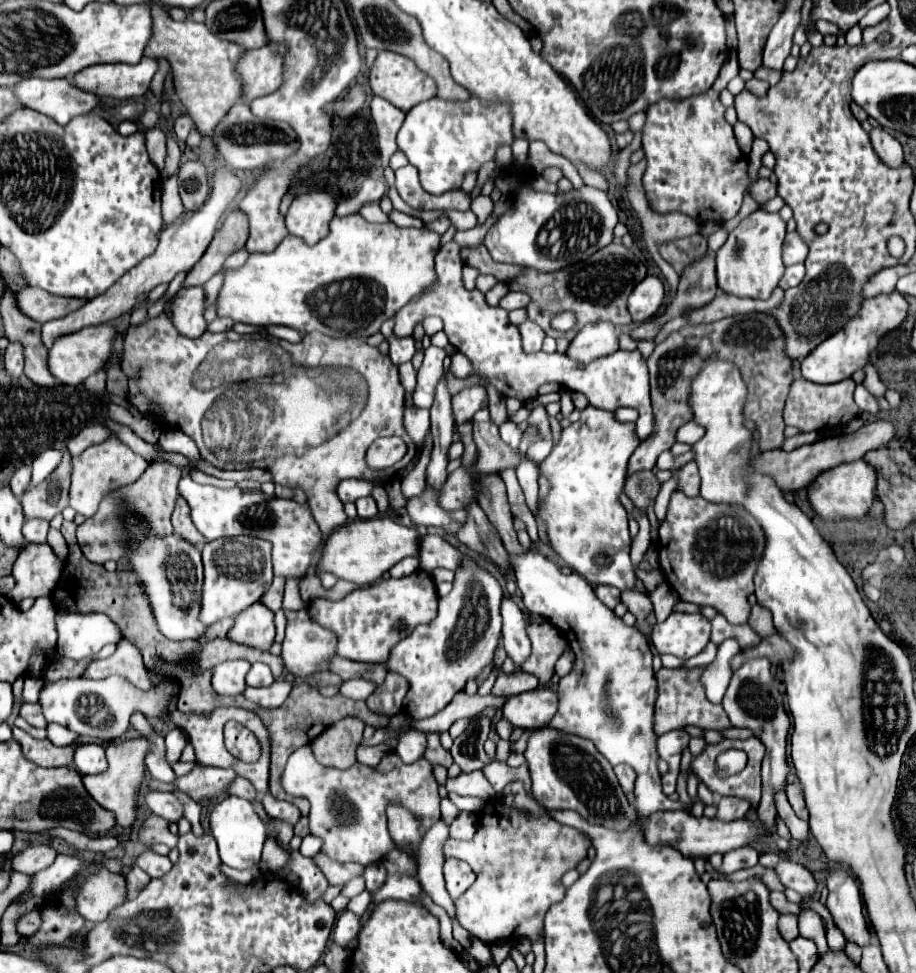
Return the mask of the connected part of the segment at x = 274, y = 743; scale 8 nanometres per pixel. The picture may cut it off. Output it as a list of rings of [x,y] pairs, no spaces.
[[[294,687],[292,693],[288,695],[286,703],[276,707],[276,709],[264,709],[260,707],[258,711],[254,711],[262,721],[264,721],[264,727],[268,729],[270,733],[270,793],[276,797],[276,799],[282,799],[282,801],[292,801],[300,813],[306,817],[308,815],[308,801],[306,799],[294,799],[290,795],[286,795],[280,787],[280,773],[286,765],[286,759],[300,747],[312,743],[318,735],[324,733],[324,729],[328,729],[330,725],[334,725],[336,721],[344,719],[344,717],[358,717],[360,721],[364,721],[366,725],[372,725],[372,727],[386,727],[390,723],[390,717],[388,715],[380,715],[380,713],[374,713],[368,709],[366,701],[354,701],[354,699],[348,699],[344,695],[336,695],[332,699],[326,699],[322,697],[316,689],[312,687]]]

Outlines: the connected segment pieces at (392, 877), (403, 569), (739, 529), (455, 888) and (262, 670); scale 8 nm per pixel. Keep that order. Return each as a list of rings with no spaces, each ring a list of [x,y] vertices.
[[[388,873],[386,881],[372,893],[372,903],[380,905],[386,899],[396,899],[396,901],[412,901],[420,905],[422,897],[424,891],[416,877],[408,873]]]
[[[406,557],[404,561],[398,561],[388,573],[390,573],[390,577],[406,577],[406,575],[412,575],[416,569],[418,569],[418,559]]]
[[[672,493],[666,519],[660,525],[658,555],[664,579],[678,593],[680,601],[710,605],[730,623],[746,623],[750,615],[748,595],[754,593],[752,577],[762,551],[764,533],[744,509]]]
[[[448,859],[444,863],[444,879],[446,879],[446,889],[448,889],[450,897],[456,899],[462,893],[466,893],[466,889],[474,883],[474,873],[468,863]]]
[[[252,663],[252,669],[246,675],[246,683],[250,687],[266,687],[266,685],[274,683],[274,677],[272,677],[272,671],[268,669],[268,665]]]

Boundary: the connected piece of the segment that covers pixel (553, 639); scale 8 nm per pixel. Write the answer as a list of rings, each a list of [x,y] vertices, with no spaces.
[[[550,623],[528,625],[528,635],[532,641],[532,653],[528,661],[524,661],[522,671],[536,675],[540,685],[546,685],[554,675],[554,665],[566,647],[566,639]]]

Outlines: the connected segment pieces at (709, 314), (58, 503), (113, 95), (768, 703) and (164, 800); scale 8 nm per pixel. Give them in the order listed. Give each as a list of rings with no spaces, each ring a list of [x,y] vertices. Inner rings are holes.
[[[780,287],[772,293],[772,297],[768,301],[738,299],[738,297],[732,297],[728,293],[718,293],[710,305],[704,305],[704,307],[692,311],[690,325],[712,323],[712,321],[718,321],[722,317],[732,317],[732,315],[738,315],[738,313],[750,313],[750,311],[768,313],[768,311],[776,309],[782,303],[782,299],[784,299],[784,291]]]
[[[64,451],[64,459],[56,469],[56,473],[52,473],[52,477],[48,477],[48,481],[44,481],[42,485],[30,487],[22,495],[22,507],[26,519],[50,521],[54,515],[62,513],[64,507],[68,507],[68,487],[72,471],[70,459],[72,459],[70,453]]]
[[[144,57],[136,65],[100,63],[76,73],[76,87],[108,99],[134,99],[150,91],[152,77],[158,71],[158,61]]]
[[[766,657],[748,659],[740,669],[734,671],[730,687],[722,699],[722,707],[724,707],[732,727],[750,729],[754,733],[754,737],[758,737],[766,747],[766,755],[762,761],[762,801],[758,805],[758,817],[766,829],[774,829],[776,807],[772,801],[772,791],[780,789],[780,787],[784,789],[786,775],[790,771],[788,761],[786,761],[786,737],[788,737],[788,729],[790,729],[790,719],[788,719],[788,713],[782,703],[782,693],[774,683],[772,665]]]
[[[150,791],[150,793],[146,795],[144,803],[146,803],[146,807],[148,807],[154,815],[158,815],[158,817],[170,821],[170,823],[180,821],[182,815],[184,815],[184,805],[180,803],[180,799],[178,799],[174,793]]]

